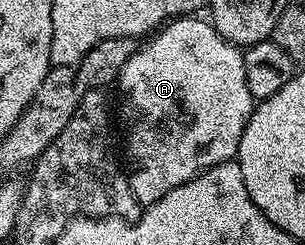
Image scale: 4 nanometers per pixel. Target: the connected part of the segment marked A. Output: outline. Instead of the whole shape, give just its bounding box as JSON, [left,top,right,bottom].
[116,17,256,205]

